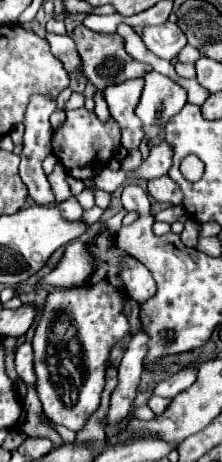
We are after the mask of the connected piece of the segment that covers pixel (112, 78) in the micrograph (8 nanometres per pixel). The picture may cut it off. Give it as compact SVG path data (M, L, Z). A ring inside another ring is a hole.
M77 25L75 31L73 31L73 41L77 45L77 51L81 55L81 61L83 61L83 71L87 75L87 79L97 87L97 89L105 89L113 83L123 83L123 81L129 81L129 79L137 79L137 77L143 77L151 71L149 65L145 63L137 63L133 61L125 49L123 49L123 39L119 35L105 35L105 33L95 33L91 29L87 29L85 25Z

